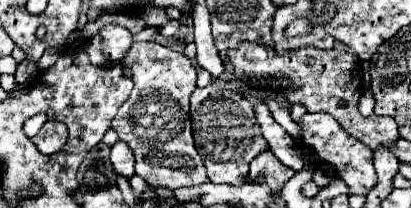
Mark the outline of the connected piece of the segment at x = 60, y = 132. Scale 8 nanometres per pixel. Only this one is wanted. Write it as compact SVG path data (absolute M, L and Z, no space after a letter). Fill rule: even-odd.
M48 120L40 132L30 138L34 142L34 146L42 152L42 154L56 154L62 150L62 146L66 144L66 126L62 122L56 120Z

